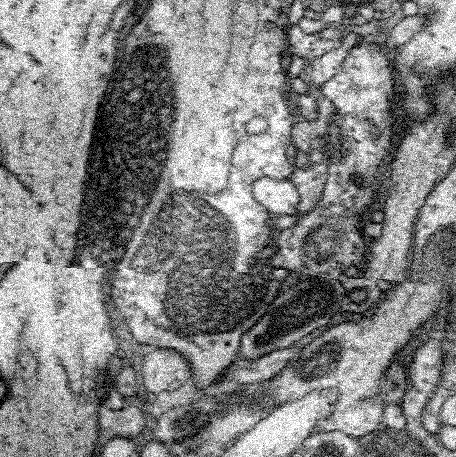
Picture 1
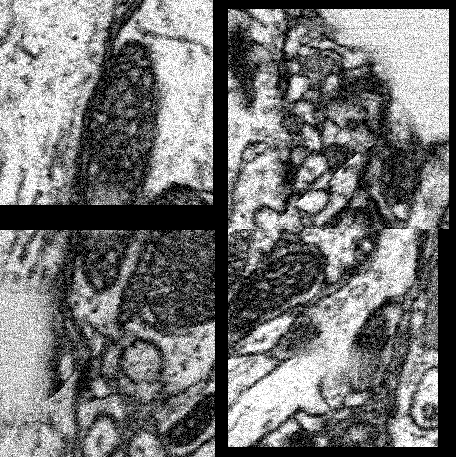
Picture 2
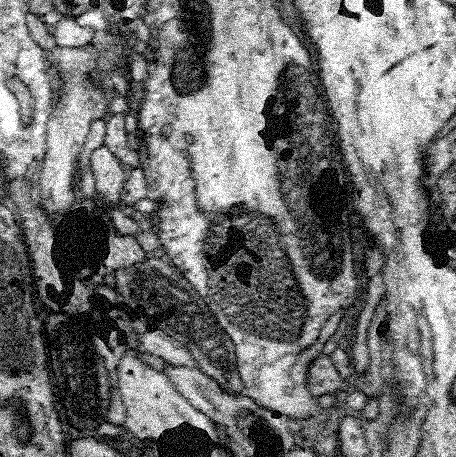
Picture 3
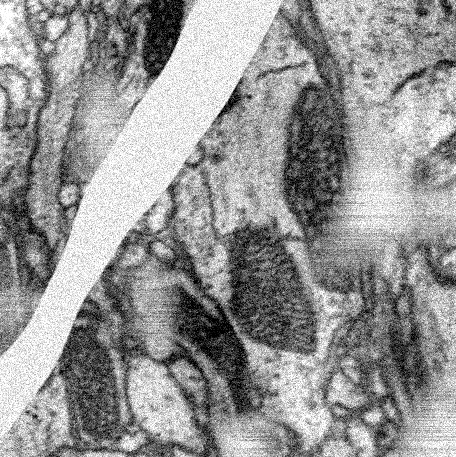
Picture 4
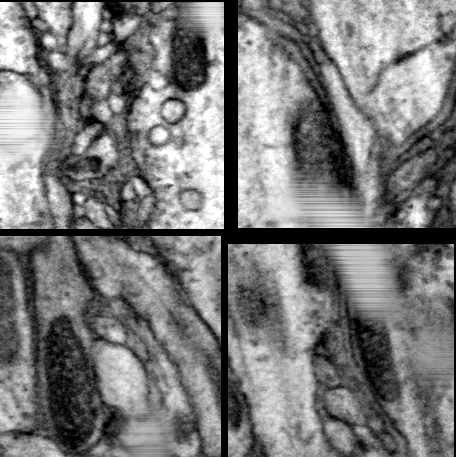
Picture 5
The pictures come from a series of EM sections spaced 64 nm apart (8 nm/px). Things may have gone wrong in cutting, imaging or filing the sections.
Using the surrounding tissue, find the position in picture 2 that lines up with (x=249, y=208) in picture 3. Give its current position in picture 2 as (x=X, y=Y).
(x=176, y=196)

